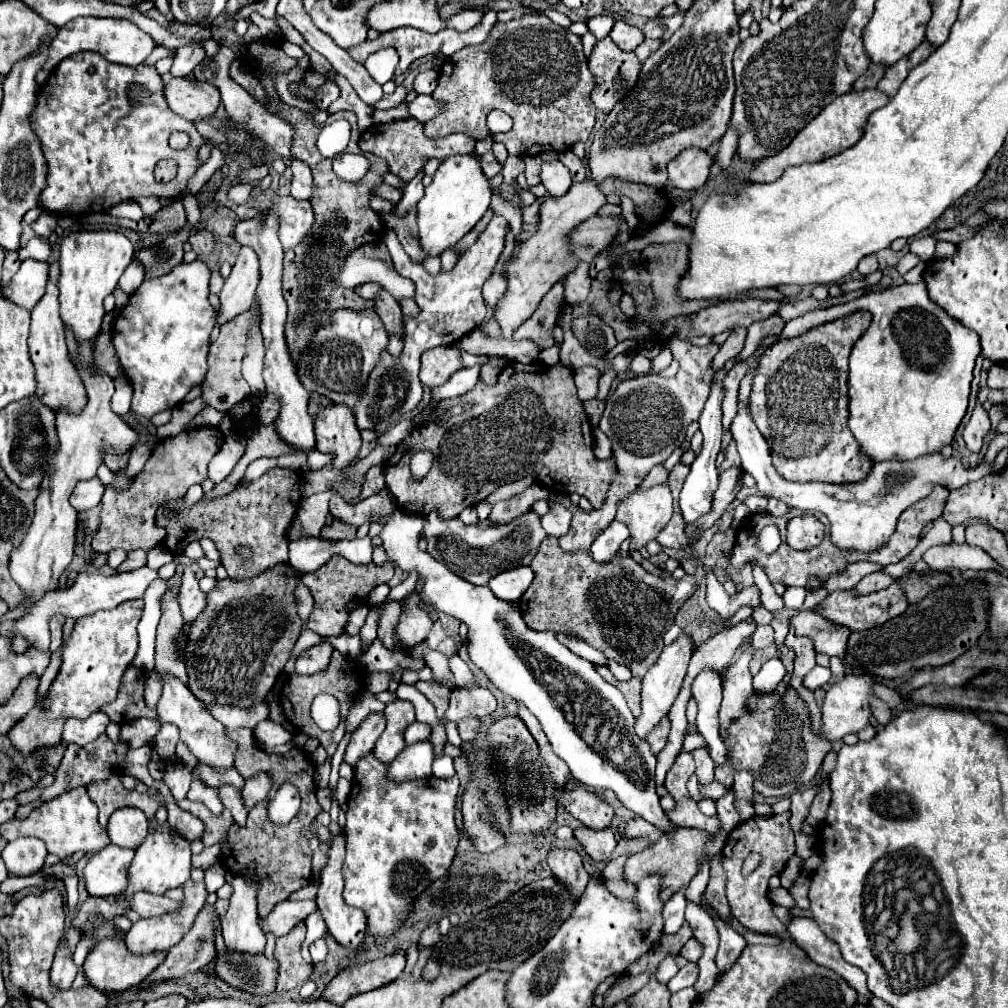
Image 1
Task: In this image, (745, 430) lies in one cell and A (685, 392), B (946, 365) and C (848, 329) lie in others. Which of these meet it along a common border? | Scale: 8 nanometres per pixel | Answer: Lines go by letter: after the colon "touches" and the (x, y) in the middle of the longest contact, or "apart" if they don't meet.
A: apart
B: touches (905, 460)
C: touches (769, 447)

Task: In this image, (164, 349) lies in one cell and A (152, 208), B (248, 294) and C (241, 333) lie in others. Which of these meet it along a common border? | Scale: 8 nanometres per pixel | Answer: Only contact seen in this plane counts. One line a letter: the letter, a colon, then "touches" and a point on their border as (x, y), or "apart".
A: apart
B: touches (215, 317)
C: touches (207, 365)

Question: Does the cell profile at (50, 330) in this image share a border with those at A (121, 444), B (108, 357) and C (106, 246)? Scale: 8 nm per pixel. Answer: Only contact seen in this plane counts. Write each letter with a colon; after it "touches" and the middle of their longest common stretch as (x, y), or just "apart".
A: touches (84, 391)
B: apart
C: touches (58, 306)

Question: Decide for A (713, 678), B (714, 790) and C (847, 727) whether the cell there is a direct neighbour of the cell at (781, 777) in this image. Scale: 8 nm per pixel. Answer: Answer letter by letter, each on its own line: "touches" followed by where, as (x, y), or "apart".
A: touches (726, 751)
B: touches (721, 783)
C: touches (824, 739)

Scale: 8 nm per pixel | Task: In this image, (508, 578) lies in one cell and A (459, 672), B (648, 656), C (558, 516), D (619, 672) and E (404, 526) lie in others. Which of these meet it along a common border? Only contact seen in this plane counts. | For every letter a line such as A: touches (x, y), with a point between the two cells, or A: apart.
A: apart
B: touches (530, 584)
C: apart
D: apart
E: touches (496, 596)

